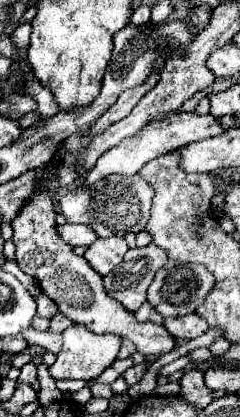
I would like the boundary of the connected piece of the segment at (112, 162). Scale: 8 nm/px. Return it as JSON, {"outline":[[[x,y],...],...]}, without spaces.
{"outline":[[[185,111],[171,113],[161,121],[147,123],[139,133],[135,133],[133,137],[127,137],[125,141],[121,141],[121,145],[115,145],[113,149],[107,149],[105,157],[99,157],[99,161],[89,171],[85,171],[83,185],[85,187],[95,185],[97,181],[101,181],[101,179],[105,179],[105,177],[109,177],[113,173],[119,173],[123,177],[131,177],[145,163],[149,163],[151,159],[155,159],[159,155],[165,155],[169,151],[175,151],[179,147],[185,147],[189,143],[207,139],[207,137],[215,137],[219,133],[223,133],[223,127],[219,125],[219,121],[213,115],[195,115],[195,113],[185,113]]]}

